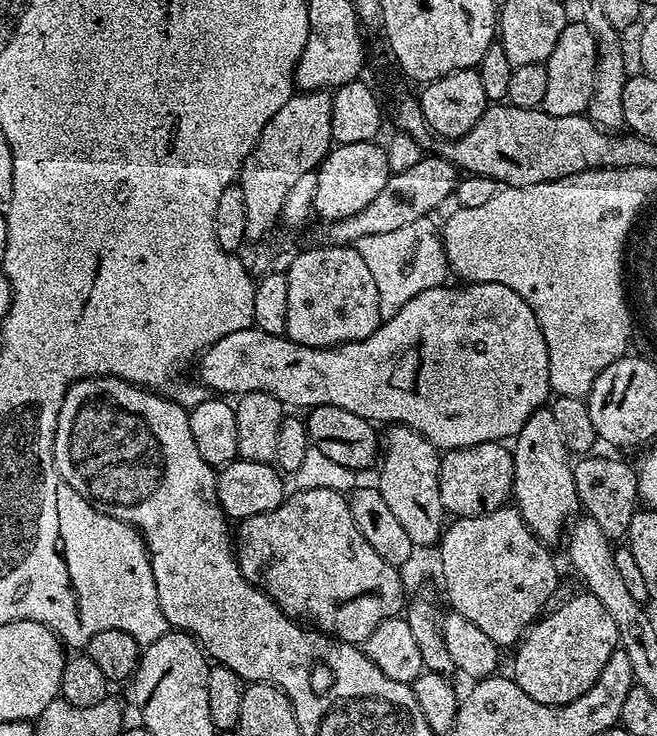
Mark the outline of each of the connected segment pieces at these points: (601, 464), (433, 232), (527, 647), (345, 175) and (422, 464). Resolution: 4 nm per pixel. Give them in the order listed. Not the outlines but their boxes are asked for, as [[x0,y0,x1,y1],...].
[[572,455,640,542],[354,216,450,321],[511,591,620,704],[314,140,390,222],[378,424,446,545]]

